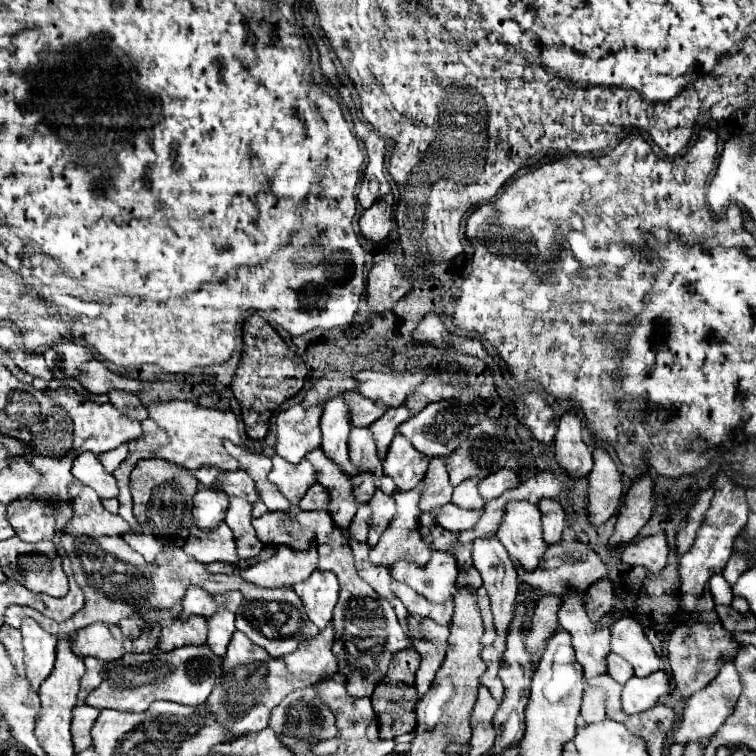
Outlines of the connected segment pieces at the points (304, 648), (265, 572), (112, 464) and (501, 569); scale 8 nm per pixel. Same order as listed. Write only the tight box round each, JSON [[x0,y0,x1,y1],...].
[[208,624,338,734],[240,546,316,586],[98,444,128,473],[472,536,518,634]]

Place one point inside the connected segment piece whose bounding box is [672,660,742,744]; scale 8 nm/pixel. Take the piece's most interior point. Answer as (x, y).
(705, 712)

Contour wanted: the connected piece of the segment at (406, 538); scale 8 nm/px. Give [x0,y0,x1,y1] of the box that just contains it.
[370,488,432,566]

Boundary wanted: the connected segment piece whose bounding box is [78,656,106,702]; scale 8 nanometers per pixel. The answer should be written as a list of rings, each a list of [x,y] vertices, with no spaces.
[[[86,656],[84,664],[86,664],[86,674],[84,674],[84,678],[80,680],[80,692],[78,692],[80,702],[86,698],[86,694],[88,694],[92,688],[96,688],[96,686],[102,682],[102,668],[106,668],[106,662],[94,660],[94,658],[90,658],[90,656]]]

